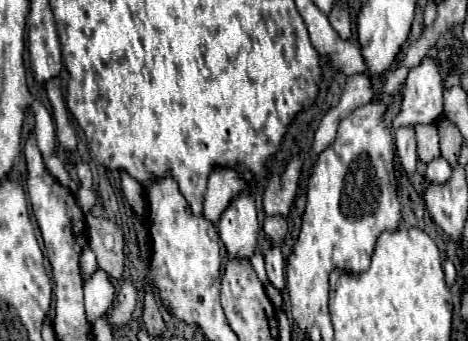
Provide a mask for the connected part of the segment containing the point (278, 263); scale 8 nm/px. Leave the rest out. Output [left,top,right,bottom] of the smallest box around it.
[264,249,286,289]

